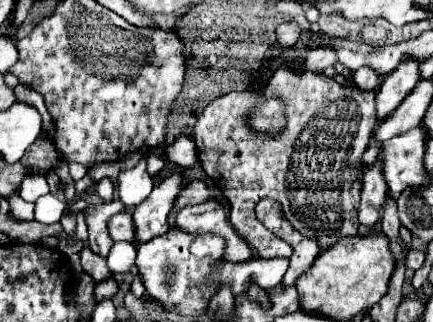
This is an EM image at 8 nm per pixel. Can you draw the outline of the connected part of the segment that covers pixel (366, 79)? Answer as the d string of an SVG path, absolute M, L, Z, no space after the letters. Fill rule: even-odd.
M361 67L353 73L353 81L357 83L359 89L365 89L365 91L375 91L375 87L379 85L379 75L373 73L371 67Z

